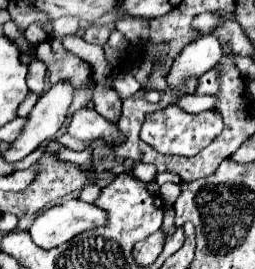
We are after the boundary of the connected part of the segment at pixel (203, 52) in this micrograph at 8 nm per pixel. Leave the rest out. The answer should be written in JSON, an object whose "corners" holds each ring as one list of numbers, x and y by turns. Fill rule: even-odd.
{"corners":[[202,35,198,41,190,43,176,59,168,83,170,87,180,87,188,77,202,77,222,59,220,41,216,35]]}

